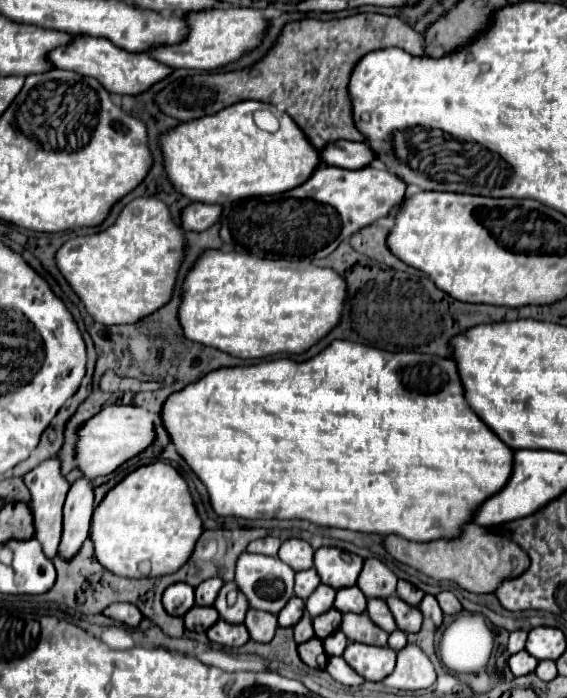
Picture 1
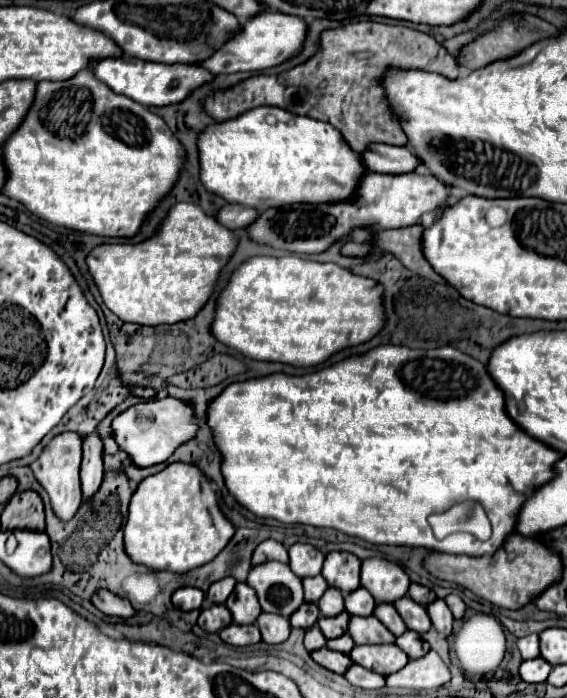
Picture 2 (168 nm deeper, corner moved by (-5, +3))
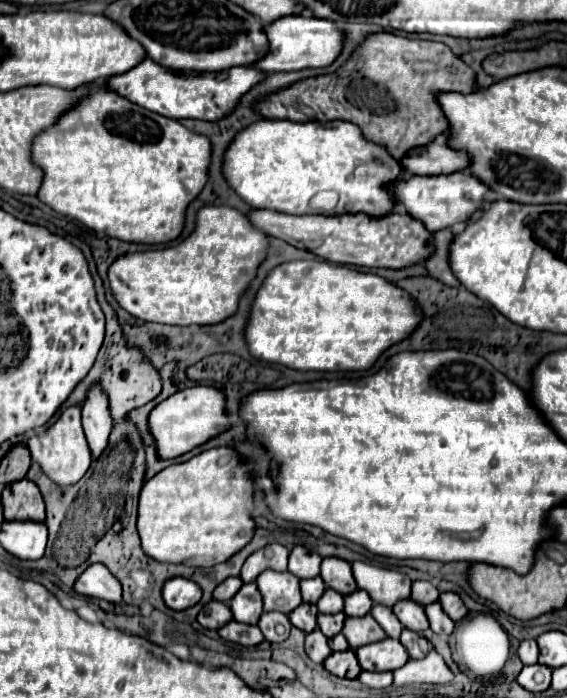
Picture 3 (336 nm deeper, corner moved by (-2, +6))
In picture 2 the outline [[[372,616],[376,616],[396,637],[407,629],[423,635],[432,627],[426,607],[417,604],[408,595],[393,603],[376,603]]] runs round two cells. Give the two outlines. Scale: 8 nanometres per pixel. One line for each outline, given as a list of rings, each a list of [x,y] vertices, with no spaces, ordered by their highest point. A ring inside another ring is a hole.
[[[403,596],[392,604],[397,609],[408,630],[414,630],[419,635],[423,635],[424,632],[428,632],[431,629],[431,617],[429,617],[426,607],[422,604],[417,604],[410,596]]]
[[[376,603],[372,616],[376,616],[396,637],[408,629],[392,603]]]

